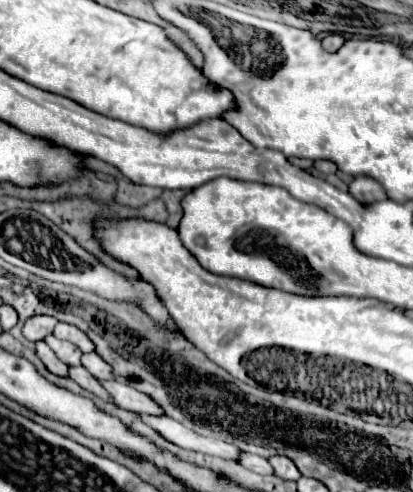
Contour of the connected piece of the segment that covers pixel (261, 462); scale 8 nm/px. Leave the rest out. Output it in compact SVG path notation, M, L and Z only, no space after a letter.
M242 453L238 457L238 463L258 475L270 475L272 473L272 467L270 463L264 459L264 457L258 457L258 455L252 455L252 453Z

